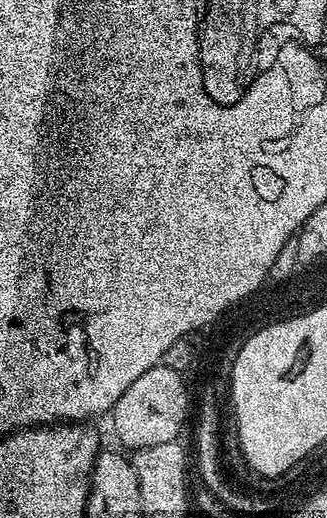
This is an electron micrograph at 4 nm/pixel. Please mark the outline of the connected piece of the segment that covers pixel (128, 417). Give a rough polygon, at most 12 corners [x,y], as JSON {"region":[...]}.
{"region":[[145,370],[111,407],[124,449],[180,439],[189,384]]}

